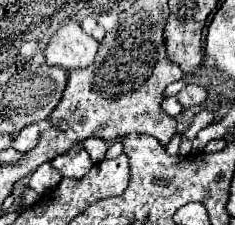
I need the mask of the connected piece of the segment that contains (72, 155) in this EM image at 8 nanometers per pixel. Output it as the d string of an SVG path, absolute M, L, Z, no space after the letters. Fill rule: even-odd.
M79 144L74 146L72 150L58 155L51 163L63 178L80 179L92 168L89 154Z

